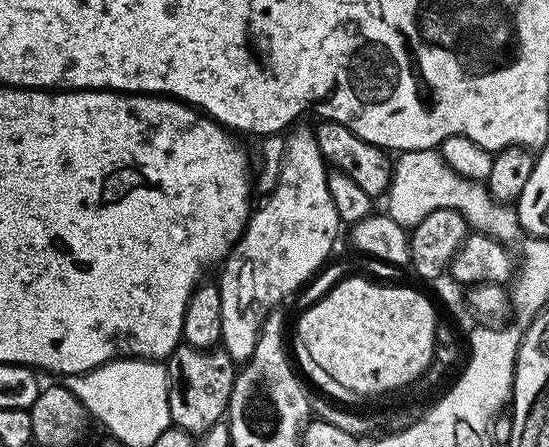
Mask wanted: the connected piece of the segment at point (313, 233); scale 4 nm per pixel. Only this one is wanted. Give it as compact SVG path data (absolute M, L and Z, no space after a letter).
M299 123L297 126L291 127L285 133L286 145L284 146L283 162L280 166L279 180L276 182L270 192L265 193L261 197L262 201L257 201L256 207L250 213L250 221L246 223L246 229L242 231L242 236L238 239L233 248L230 250L229 256L226 257L224 263L221 265L222 280L217 281L218 289L220 290L220 314L222 315L222 343L221 347L235 362L245 362L252 354L252 350L258 341L258 335L262 333L262 324L266 321L266 317L271 312L279 307L278 303L281 300L286 300L294 291L297 290L301 284L306 284L314 276L314 271L329 258L334 252L334 243L338 240L338 228L343 227L342 219L336 214L336 205L332 203L332 194L328 190L328 178L330 172L326 159L320 154L320 142L318 141L318 133L313 127Z

